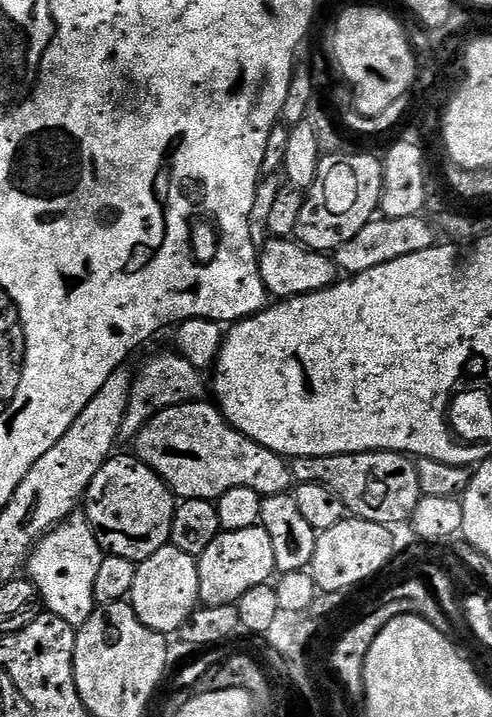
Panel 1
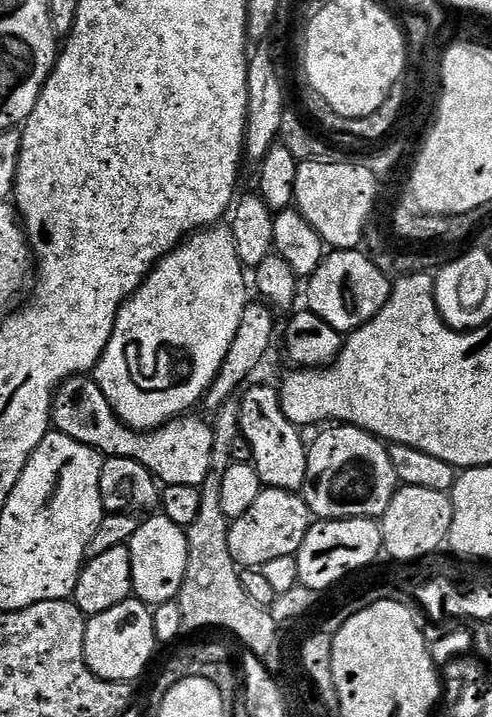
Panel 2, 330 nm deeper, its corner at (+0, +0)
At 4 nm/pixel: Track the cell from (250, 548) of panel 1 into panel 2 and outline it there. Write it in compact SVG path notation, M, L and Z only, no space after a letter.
M261 487L254 506L242 514L242 518L231 521L228 525L230 554L241 569L263 569L266 562L273 558L295 556L306 538L309 528L314 523L312 511L306 506L300 492L287 492L277 488Z

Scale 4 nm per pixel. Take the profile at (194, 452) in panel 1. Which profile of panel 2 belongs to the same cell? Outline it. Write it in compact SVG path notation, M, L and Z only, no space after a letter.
M88 374L63 380L52 398L52 424L55 431L96 449L101 457L121 456L137 460L164 486L173 484L199 488L210 470L214 450L212 425L207 419L199 420L192 415L196 414L169 420L159 428L137 431L128 427L116 416L106 394L102 394L95 379Z

